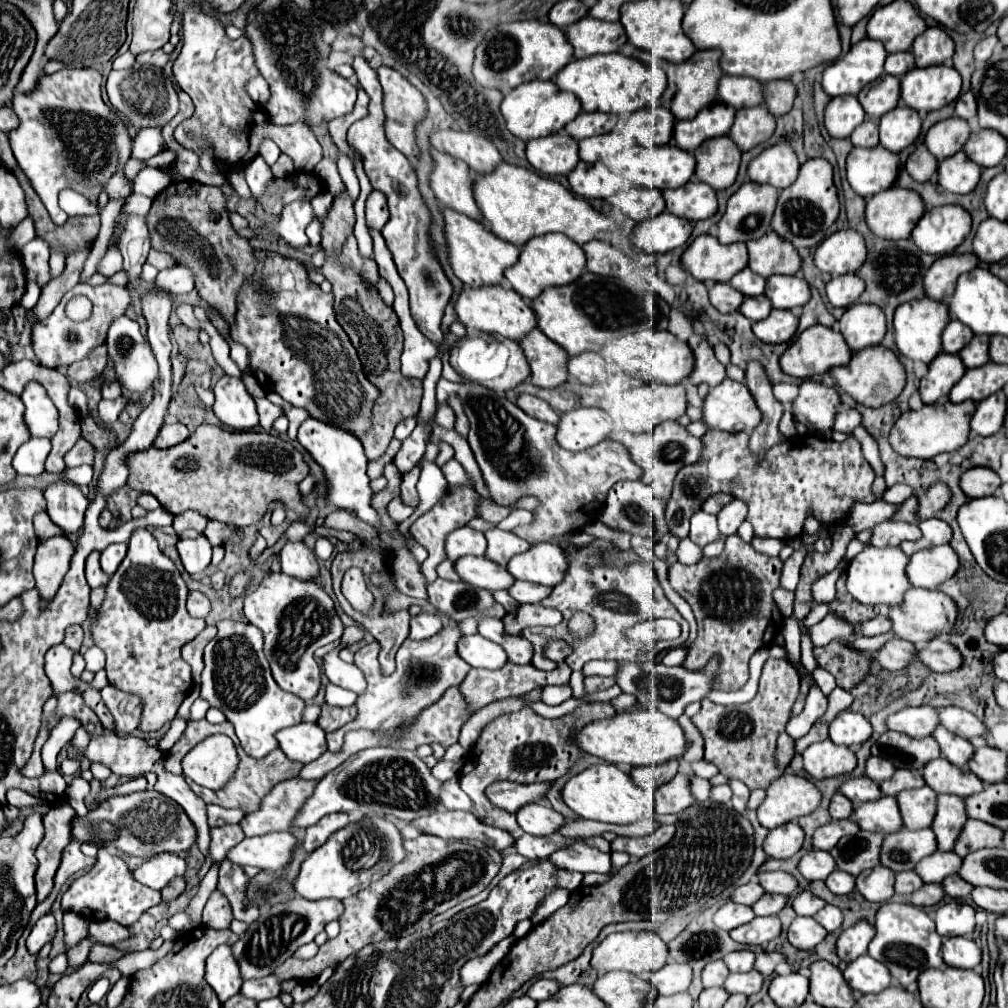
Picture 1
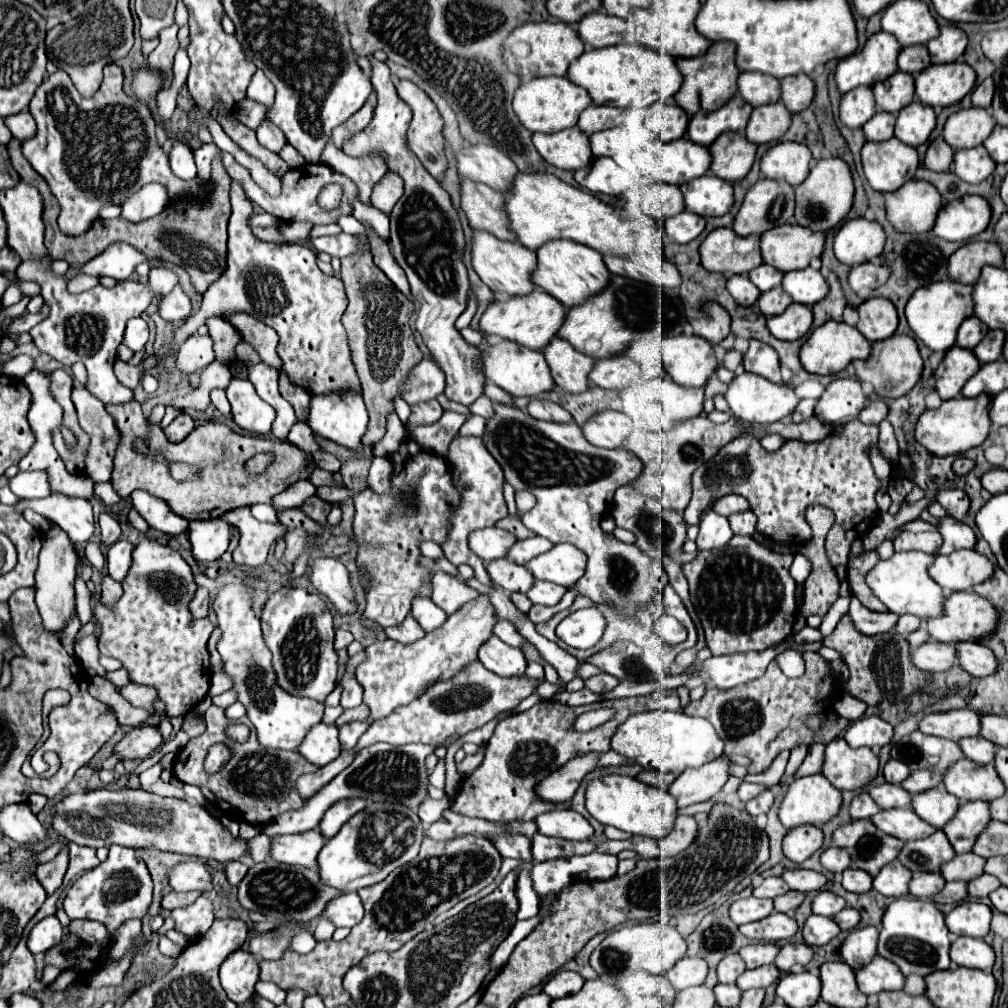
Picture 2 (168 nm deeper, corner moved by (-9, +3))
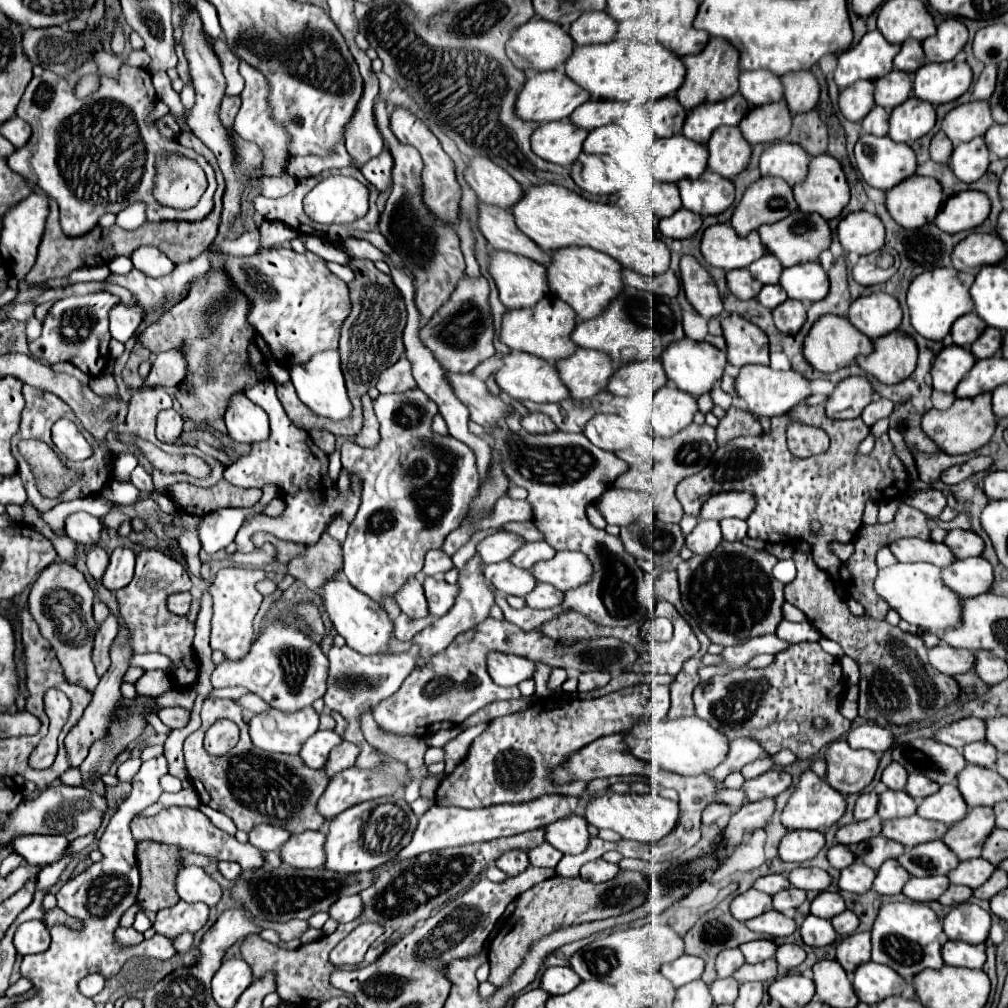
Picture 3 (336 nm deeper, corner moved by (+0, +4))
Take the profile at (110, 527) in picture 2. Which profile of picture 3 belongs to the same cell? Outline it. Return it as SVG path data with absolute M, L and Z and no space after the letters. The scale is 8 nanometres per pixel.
M91 546L89 552L87 552L87 568L89 568L89 574L95 580L101 580L107 564L109 564L109 554L103 548L99 548L99 546Z

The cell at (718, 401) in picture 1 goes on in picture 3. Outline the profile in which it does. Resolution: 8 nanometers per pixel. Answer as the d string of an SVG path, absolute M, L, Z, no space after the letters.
M747 364L741 368L737 380L735 380L735 388L737 394L747 402L747 410L755 416L783 416L789 410L793 410L799 402L803 402L805 398L809 398L811 390L809 390L809 380L795 372L795 370L773 370L771 366L761 366L761 364Z

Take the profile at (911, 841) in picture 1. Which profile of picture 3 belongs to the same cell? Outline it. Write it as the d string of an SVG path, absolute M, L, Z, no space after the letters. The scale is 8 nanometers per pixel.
M925 842L915 848L907 848L903 856L897 858L899 864L909 870L911 876L935 876L947 874L959 866L959 858L945 846L945 842Z

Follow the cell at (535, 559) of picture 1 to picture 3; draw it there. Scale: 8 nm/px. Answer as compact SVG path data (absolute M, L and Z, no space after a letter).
M569 550L557 552L555 558L547 562L537 562L531 572L539 582L553 584L561 592L575 590L591 582L593 578L593 566L589 558L581 552L569 552Z

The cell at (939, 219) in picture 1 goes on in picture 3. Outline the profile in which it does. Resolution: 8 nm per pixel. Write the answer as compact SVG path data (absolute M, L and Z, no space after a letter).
M965 190L951 196L943 204L943 208L935 218L935 224L939 226L939 230L955 234L981 226L989 216L989 212L991 212L991 202L987 194L977 190Z

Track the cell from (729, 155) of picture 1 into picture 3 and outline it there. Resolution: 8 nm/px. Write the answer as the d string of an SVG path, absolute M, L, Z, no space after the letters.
M721 126L707 142L709 168L725 178L733 178L743 172L751 160L751 146L735 126Z

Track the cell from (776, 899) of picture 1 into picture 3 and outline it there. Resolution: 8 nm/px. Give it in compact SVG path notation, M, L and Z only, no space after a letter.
M791 886L791 888L787 888L787 890L783 890L783 892L779 892L779 894L773 896L773 908L777 912L787 912L791 908L801 906L805 902L805 898L807 898L805 890L799 890L799 888Z

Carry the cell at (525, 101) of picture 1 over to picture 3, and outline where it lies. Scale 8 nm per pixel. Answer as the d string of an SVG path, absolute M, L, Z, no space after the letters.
M553 70L553 72L539 72L533 78L529 78L519 92L515 112L523 120L531 122L553 122L553 120L565 120L571 116L571 112L587 102L591 96L587 90L583 90L577 82L573 82L563 70Z

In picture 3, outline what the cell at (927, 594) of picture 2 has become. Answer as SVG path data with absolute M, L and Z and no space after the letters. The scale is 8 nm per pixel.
M927 562L917 564L895 564L885 570L879 570L875 580L875 590L887 604L899 612L903 620L913 626L919 626L927 632L943 632L947 628L961 626L961 596L945 586L941 580L941 568Z

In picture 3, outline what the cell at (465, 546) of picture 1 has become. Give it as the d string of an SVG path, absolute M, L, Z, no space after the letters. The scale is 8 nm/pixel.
M497 532L493 536L487 536L477 546L477 552L481 554L485 564L493 564L493 562L509 560L511 554L515 554L523 544L525 540L513 532Z

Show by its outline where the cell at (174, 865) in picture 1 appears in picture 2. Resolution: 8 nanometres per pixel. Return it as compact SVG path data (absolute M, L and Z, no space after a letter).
M186 861L178 863L168 871L168 885L174 891L206 891L212 887L210 873L206 871L206 865L202 861Z

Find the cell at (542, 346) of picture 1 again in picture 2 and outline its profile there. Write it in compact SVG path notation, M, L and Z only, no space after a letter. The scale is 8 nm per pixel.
M554 337L542 349L546 363L552 371L556 387L568 393L582 393L588 389L588 371L592 369L594 359L576 351L568 341Z

